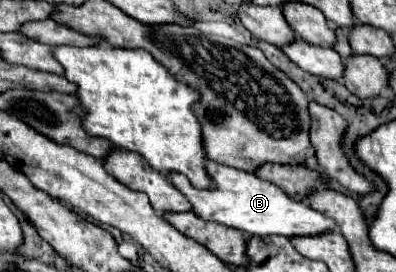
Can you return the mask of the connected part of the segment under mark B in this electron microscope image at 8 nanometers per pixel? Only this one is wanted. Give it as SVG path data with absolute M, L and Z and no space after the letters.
M207 160L205 170L215 184L211 190L197 190L189 184L189 180L177 172L169 172L167 180L191 202L193 212L205 220L205 222L217 222L241 232L247 232L251 236L271 236L271 234L281 234L287 238L293 236L317 236L329 230L335 230L333 220L325 218L321 212L313 210L305 202L295 202L291 200L281 188L277 188L271 182L261 180L255 174L249 174L245 170L235 170L225 164Z

